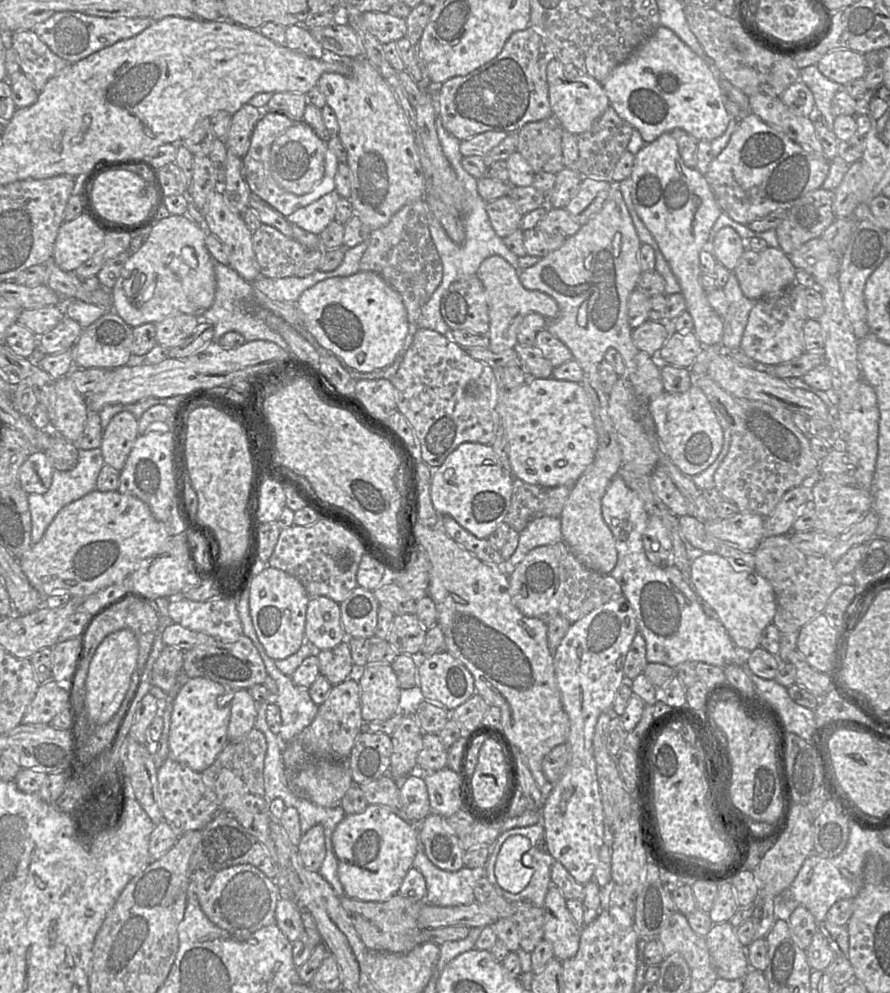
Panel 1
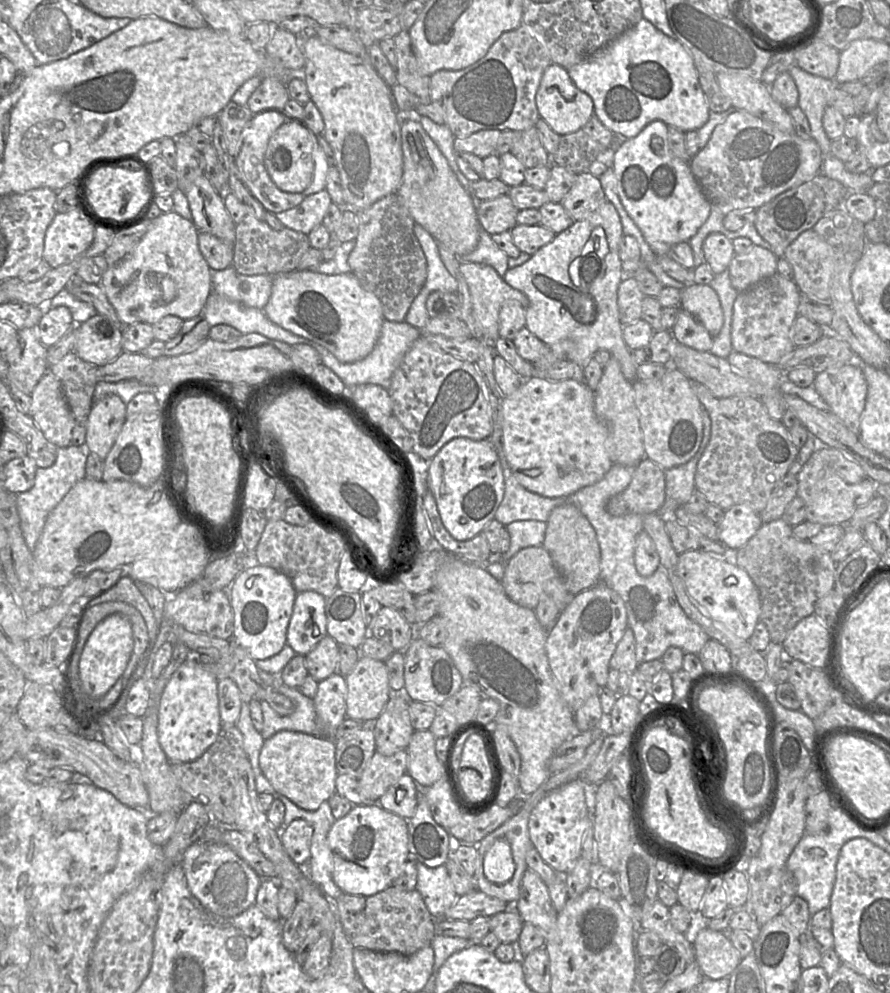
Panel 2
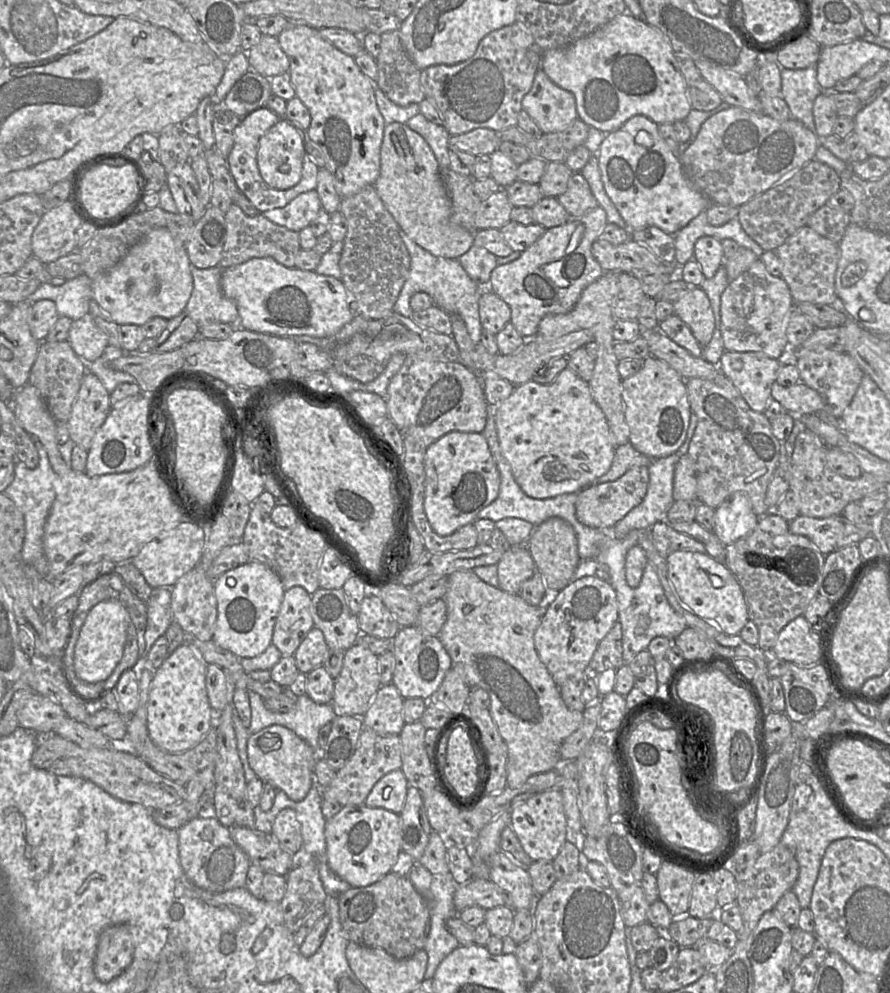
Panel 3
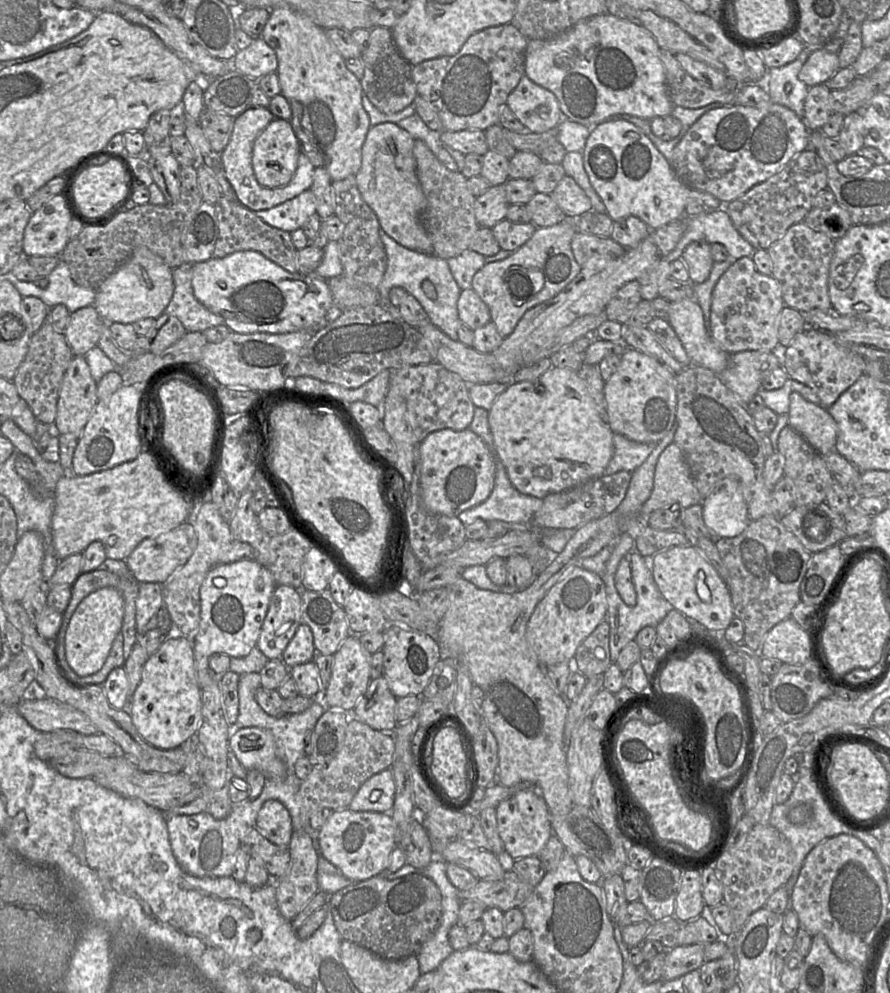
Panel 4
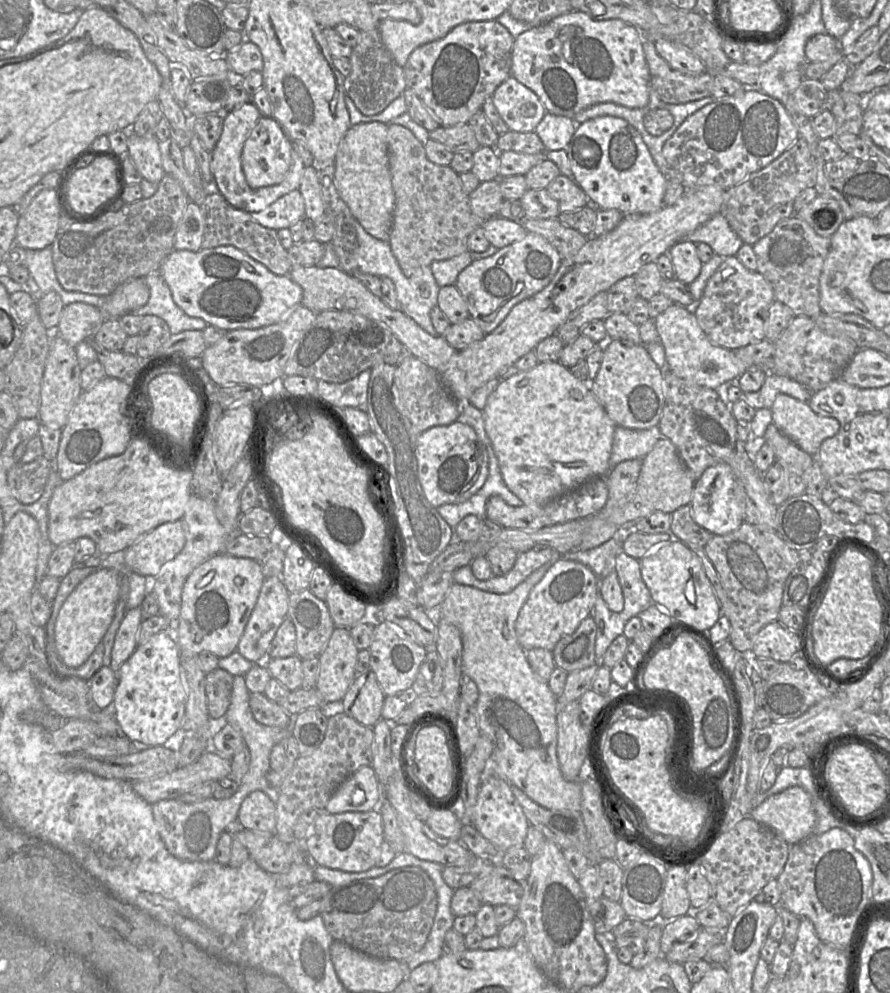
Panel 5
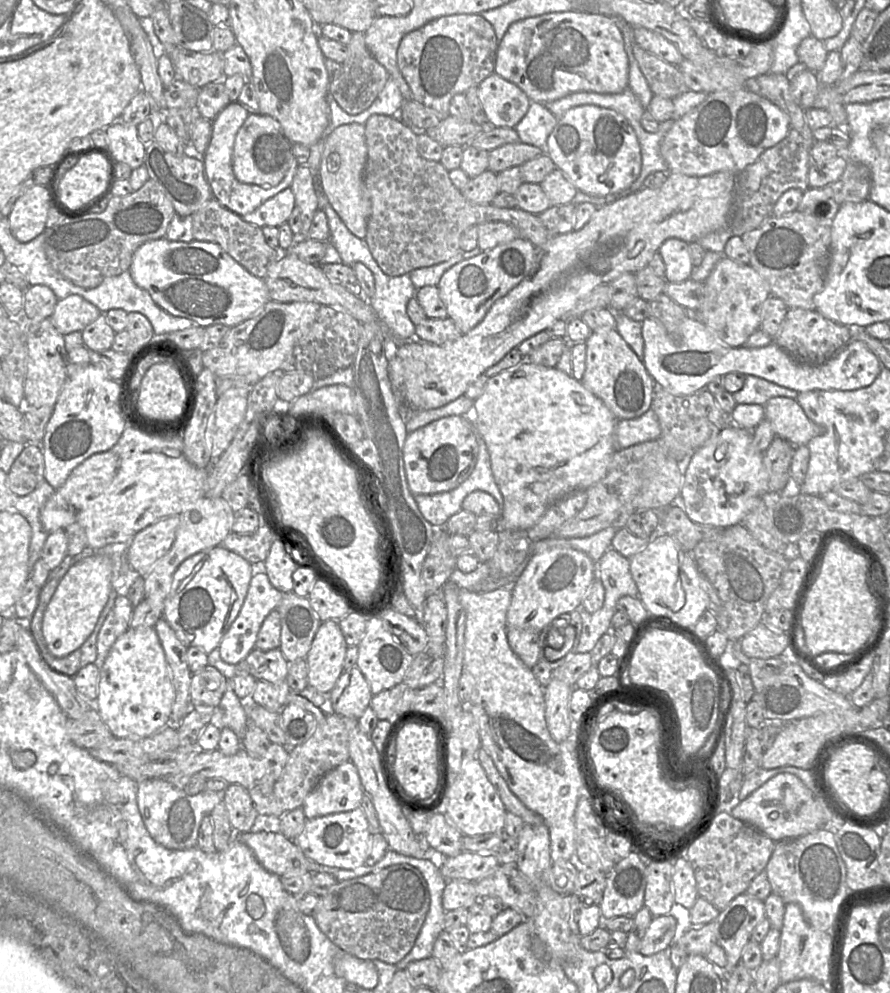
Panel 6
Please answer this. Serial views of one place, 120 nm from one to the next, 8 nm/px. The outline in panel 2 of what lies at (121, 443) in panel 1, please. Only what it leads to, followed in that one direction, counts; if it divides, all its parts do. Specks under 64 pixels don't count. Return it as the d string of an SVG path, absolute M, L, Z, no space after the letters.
M117 395L96 401L85 422L86 441L92 453L104 460L127 418L126 404Z

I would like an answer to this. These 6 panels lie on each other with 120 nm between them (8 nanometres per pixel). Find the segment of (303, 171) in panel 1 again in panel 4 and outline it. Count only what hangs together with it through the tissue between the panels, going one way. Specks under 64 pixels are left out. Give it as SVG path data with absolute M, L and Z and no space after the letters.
M273 119L257 136L252 148L252 166L258 183L265 188L280 188L287 185L297 169L301 142L289 120Z

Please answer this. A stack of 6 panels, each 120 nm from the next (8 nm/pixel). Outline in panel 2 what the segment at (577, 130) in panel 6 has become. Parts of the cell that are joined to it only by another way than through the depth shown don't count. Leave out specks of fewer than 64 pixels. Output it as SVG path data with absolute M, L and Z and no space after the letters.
M661 120L650 122L637 136L626 139L618 147L612 166L623 207L657 255L668 255L674 245L688 242L712 209L689 164L671 151L667 128Z

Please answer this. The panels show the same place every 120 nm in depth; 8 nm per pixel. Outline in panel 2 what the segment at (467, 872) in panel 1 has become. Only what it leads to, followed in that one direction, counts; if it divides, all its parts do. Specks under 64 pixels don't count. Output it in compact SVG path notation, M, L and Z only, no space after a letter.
M414 860L418 872L418 890L433 917L435 934L435 924L447 917L449 909L461 894L456 891L445 865L430 868Z

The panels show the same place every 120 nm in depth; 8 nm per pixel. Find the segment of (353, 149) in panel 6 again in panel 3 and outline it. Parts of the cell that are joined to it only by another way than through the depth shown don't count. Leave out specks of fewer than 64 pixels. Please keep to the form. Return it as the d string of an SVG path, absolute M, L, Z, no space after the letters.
M386 124L380 149L380 172L373 184L386 209L401 230L416 244L434 256L457 259L474 243L474 232L451 222L451 201L440 177L440 165L425 139L406 124Z

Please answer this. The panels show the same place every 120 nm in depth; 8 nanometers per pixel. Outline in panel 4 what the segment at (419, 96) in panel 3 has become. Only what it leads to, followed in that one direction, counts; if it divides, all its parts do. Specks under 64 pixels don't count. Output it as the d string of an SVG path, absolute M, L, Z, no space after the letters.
M390 28L370 29L367 46L362 50L360 57L364 63L364 74L360 79L364 95L379 111L393 114L413 103L418 94L411 74L413 65L399 52Z

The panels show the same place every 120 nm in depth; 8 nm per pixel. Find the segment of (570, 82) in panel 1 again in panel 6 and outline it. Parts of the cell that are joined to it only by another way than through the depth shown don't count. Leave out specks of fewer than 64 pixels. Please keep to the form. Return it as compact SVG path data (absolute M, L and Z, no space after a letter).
M496 73L485 78L476 89L487 122L494 127L515 128L532 102L517 85Z

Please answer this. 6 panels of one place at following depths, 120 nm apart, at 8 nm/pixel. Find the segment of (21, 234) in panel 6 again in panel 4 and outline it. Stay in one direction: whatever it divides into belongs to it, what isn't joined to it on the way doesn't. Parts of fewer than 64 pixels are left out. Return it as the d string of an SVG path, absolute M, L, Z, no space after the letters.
M56 195L32 213L23 235L24 257L59 256L69 238L71 221L68 207L60 195Z

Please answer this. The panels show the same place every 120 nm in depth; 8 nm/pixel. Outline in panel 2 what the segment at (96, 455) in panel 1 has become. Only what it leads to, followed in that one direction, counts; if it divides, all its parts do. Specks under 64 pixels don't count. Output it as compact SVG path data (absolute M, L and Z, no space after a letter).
M86 444L58 448L57 457L52 466L37 468L33 487L28 491L14 495L21 529L30 551L35 548L50 512L78 481L86 478L86 460L90 453L91 451Z

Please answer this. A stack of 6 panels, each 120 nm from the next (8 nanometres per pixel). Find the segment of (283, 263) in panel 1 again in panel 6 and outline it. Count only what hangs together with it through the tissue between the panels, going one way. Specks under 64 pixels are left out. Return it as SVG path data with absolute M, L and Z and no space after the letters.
M213 197L193 212L191 218L195 240L218 244L248 272L259 278L265 278L269 265L282 253L266 242L261 227L244 221L242 216L225 208Z

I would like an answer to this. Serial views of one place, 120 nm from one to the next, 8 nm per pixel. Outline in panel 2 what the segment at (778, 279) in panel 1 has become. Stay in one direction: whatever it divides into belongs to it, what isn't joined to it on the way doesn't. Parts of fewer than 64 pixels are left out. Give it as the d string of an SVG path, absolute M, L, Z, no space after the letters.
M756 245L745 253L735 254L728 267L732 287L740 293L777 273L777 261L770 249Z

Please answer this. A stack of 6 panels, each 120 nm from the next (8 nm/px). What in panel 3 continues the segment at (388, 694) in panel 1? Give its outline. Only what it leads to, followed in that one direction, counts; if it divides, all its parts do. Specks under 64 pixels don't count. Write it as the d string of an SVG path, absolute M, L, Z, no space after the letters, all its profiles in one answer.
M355 643L345 652L342 669L335 679L334 693L331 701L336 716L362 717L367 712L377 691L382 686L378 657L367 647L358 643Z

